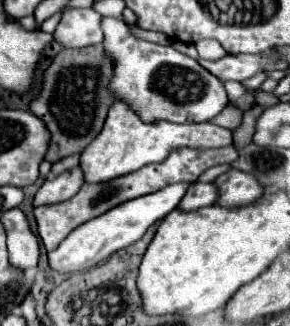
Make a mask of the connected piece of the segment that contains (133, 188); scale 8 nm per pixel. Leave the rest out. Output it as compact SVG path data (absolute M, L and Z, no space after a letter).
M222 147L220 151L184 149L184 151L174 151L164 163L134 171L132 175L124 175L124 179L112 179L112 183L98 183L98 185L84 183L76 197L72 197L72 199L68 199L64 203L56 203L56 205L34 209L38 235L40 235L46 251L54 251L68 237L68 233L72 233L72 229L76 229L78 225L82 225L82 223L106 213L108 209L116 207L116 205L120 205L124 201L130 201L130 199L160 191L160 189L164 189L166 185L172 185L172 183L180 183L180 181L194 183L208 167L220 165L220 163L232 163L236 159L238 159L238 151L234 147Z

